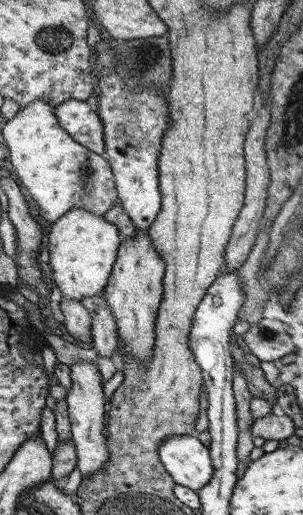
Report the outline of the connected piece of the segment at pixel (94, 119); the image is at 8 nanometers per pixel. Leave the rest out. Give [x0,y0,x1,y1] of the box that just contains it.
[55,100,104,155]

